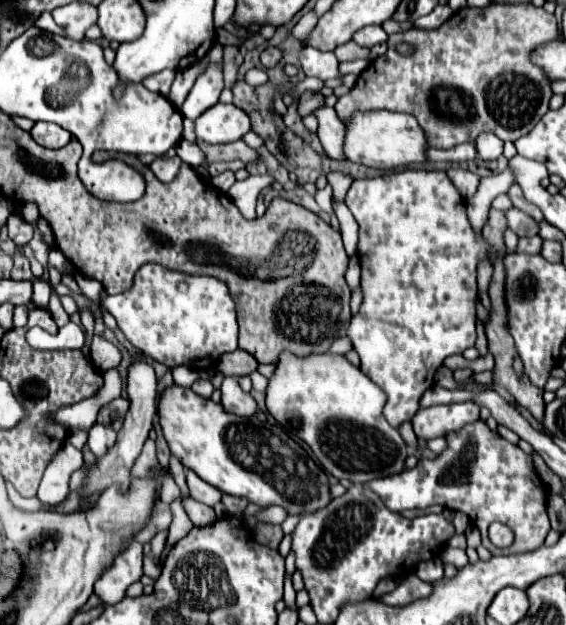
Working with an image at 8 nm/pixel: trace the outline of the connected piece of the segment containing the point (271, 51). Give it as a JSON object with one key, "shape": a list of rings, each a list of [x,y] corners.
{"shape":[[[268,47],[266,51],[262,51],[262,65],[266,69],[270,69],[270,67],[274,67],[280,61],[280,57],[282,57],[282,53],[280,53],[278,47]]]}

